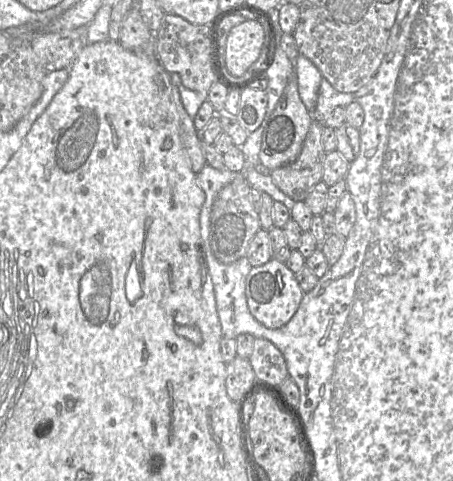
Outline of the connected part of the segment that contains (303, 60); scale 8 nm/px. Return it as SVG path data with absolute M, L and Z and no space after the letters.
M299 55L295 60L295 74L300 98L312 113L317 104L323 76L313 62L303 55Z

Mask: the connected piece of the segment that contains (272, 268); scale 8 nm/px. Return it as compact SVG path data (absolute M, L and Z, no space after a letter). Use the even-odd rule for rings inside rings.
M271 259L262 266L252 267L246 279L249 310L258 322L270 329L286 325L297 312L304 295L295 273L276 259Z

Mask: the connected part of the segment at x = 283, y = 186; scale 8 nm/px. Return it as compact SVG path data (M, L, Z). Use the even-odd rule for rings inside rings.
M313 120L298 158L294 162L267 171L274 184L295 202L305 201L314 186L322 181L326 156L322 145L322 130L323 124Z

